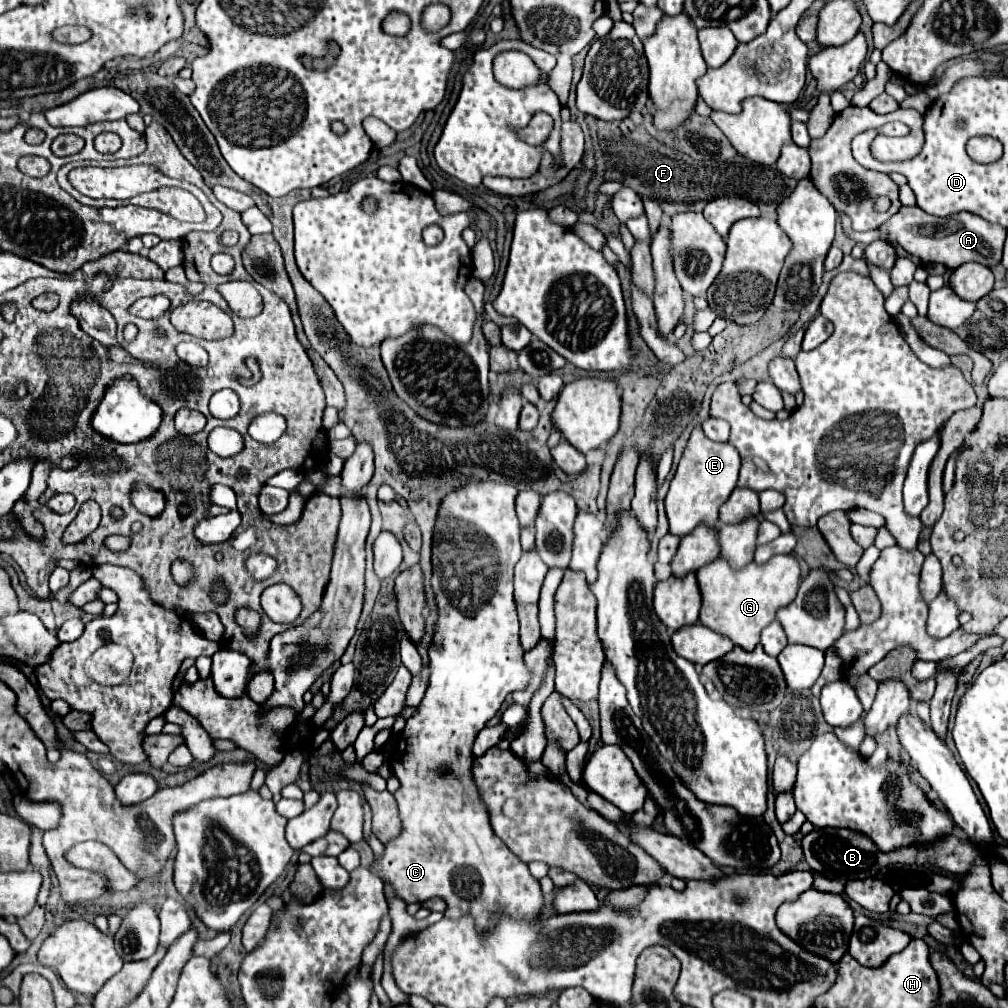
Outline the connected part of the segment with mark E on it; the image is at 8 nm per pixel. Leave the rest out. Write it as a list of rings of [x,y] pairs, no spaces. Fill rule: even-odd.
[[[697,426],[681,456],[681,462],[677,466],[677,472],[671,480],[665,498],[669,530],[677,536],[685,536],[701,522],[705,522],[707,526],[717,526],[719,506],[733,492],[739,478],[739,468],[741,468],[741,456],[737,448],[731,446],[729,442],[711,442]]]

